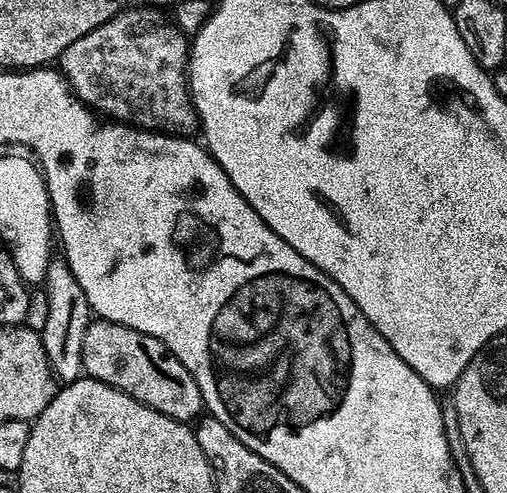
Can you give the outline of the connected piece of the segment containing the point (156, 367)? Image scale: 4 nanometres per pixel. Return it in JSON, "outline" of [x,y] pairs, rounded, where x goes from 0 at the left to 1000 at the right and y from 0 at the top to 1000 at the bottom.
{"outline":[[[209,647],[178,653],[172,684],[164,684],[164,740],[174,767],[203,773],[357,858],[373,858],[398,840],[393,781],[385,765],[377,765],[369,740],[361,740],[361,732],[353,732],[321,692],[290,675],[274,675],[250,659]]]}

